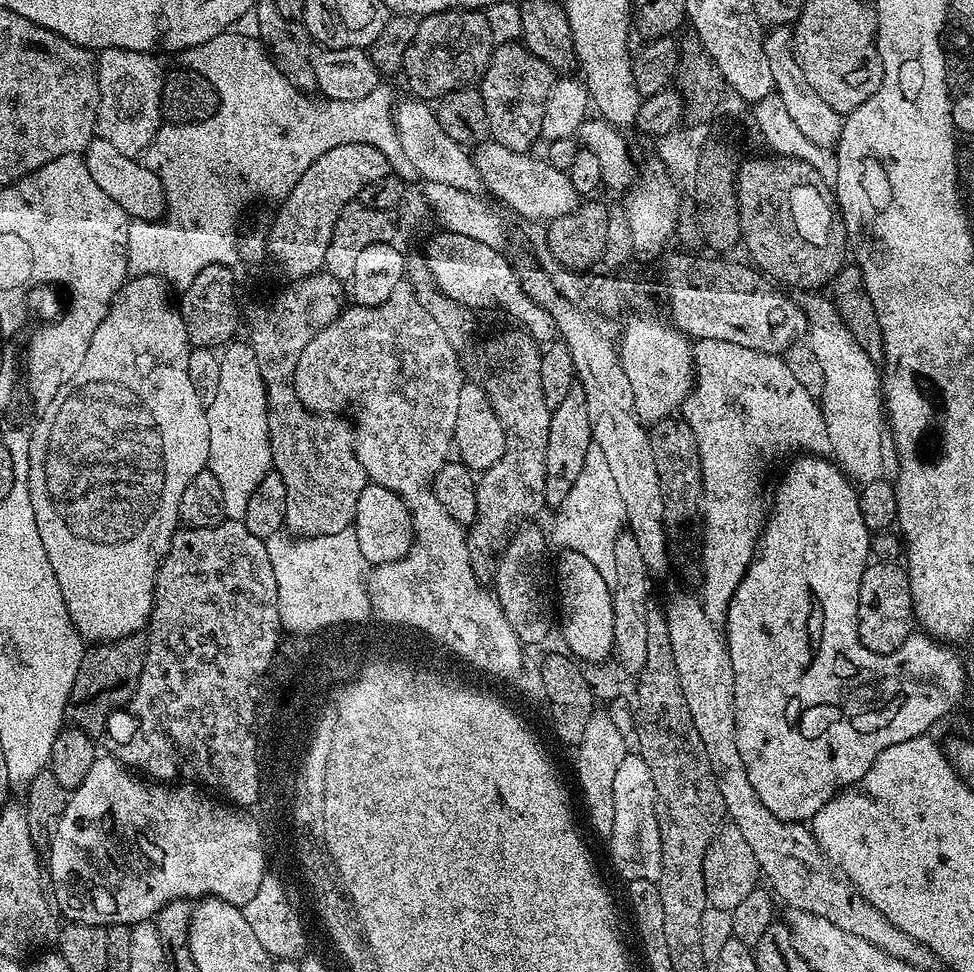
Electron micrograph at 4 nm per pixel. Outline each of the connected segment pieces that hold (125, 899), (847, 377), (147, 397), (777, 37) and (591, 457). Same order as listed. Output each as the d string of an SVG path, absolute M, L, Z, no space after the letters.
M100 754L97 755L94 766L90 766L90 774L86 774L82 786L71 789L66 810L57 818L56 831L52 833L51 841L46 849L46 855L48 855L48 860L46 856L46 876L50 881L50 892L54 897L54 904L59 915L65 921L78 924L131 926L151 921L156 913L162 910L162 906L166 906L171 900L188 900L196 896L195 898L225 900L226 903L237 906L250 902L250 898L254 898L255 892L258 891L258 886L262 886L262 878L266 874L266 867L261 863L261 835L256 824L252 824L252 820L244 820L244 816L238 816L236 809L227 803L215 804L210 797L200 793L203 791L195 787L184 786L184 789L180 789L176 788L180 786L169 786L164 782L152 782L148 783L149 785L143 782L148 783L139 775L129 771L115 756Z
M808 294L802 300L802 307L808 319L806 343L812 347L818 357L818 363L822 365L826 386L822 386L822 394L818 398L820 405L820 419L822 421L822 436L829 448L831 459L840 467L841 472L849 480L863 486L881 479L884 472L884 444L886 448L886 417L882 411L882 372L881 369L854 342L854 334L842 322L840 315L836 313L831 299L824 294Z
M132 276L117 294L110 306L105 320L90 340L90 346L79 357L80 365L72 372L72 377L61 383L54 398L39 413L40 421L31 425L30 431L30 470L28 485L30 498L34 502L34 518L38 522L38 534L42 538L42 546L46 546L46 558L50 558L50 566L54 566L54 578L58 578L58 586L62 586L62 598L66 598L66 606L70 610L70 618L76 629L88 642L107 642L126 638L130 634L141 631L147 625L152 614L152 597L156 595L156 575L160 563L168 552L172 536L178 531L180 524L180 503L182 490L194 478L194 474L208 468L210 454L210 422L208 410L198 398L188 373L188 353L190 345L186 338L186 326L182 326L180 309L168 297L169 285L157 276Z
M769 28L764 38L766 62L770 62L770 74L774 85L775 95L782 98L782 106L786 106L792 121L798 125L798 130L814 142L819 148L835 149L840 141L840 131L844 125L841 113L832 109L829 104L822 102L822 97L806 82L806 74L802 74L802 66L798 66L796 55L792 49L792 28Z
M592 443L590 450L586 450L586 458L582 461L578 479L574 481L570 494L558 505L555 512L552 532L550 528L551 543L560 550L578 551L591 561L602 574L602 578L611 585L614 582L614 542L618 542L618 534L625 531L626 517L618 482L610 471L610 465L606 463L602 446Z

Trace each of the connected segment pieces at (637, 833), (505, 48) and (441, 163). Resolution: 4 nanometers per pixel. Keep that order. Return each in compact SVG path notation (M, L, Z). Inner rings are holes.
M638 754L622 758L622 766L618 766L618 774L614 777L614 830L607 844L612 864L625 881L659 881L662 874L662 838L656 817L654 778L650 778L650 766L646 766Z
M523 43L495 45L490 62L478 81L482 102L486 102L486 118L490 122L491 139L502 146L510 146L510 150L526 152L535 149L536 140L541 139L542 114L546 114L546 98L550 98L553 83L552 68L546 66L542 58L530 54L530 50Z
M407 98L395 105L396 133L402 142L402 148L406 150L406 158L414 162L414 168L418 170L420 180L433 184L434 182L446 182L455 189L479 193L484 188L484 182L478 170L476 161L470 155L465 145L454 142L446 130L438 122L433 105L419 98Z

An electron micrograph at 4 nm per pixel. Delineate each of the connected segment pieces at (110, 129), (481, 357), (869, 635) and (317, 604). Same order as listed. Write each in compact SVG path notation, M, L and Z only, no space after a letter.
M105 48L96 61L100 101L96 111L96 136L111 142L122 154L136 158L152 143L162 127L160 95L165 69L151 52Z
M511 327L490 337L472 356L472 372L477 376L473 377L486 390L506 434L502 458L483 472L476 485L476 520L466 532L469 545L476 550L484 547L499 549L517 525L529 518L536 518L546 508L546 442L550 438L552 409L546 406L546 398L542 394L542 377L539 375L542 370L541 345L527 331Z
M869 563L862 574L862 586L858 590L860 641L870 650L874 650L874 654L889 656L894 650L901 648L913 632L914 613L907 571L900 564Z
M352 528L338 534L303 538L277 534L266 543L270 566L274 566L274 580L280 581L284 620L291 628L317 628L320 624L364 616L367 601L359 581L366 561L362 558L362 550L358 550L358 538Z

